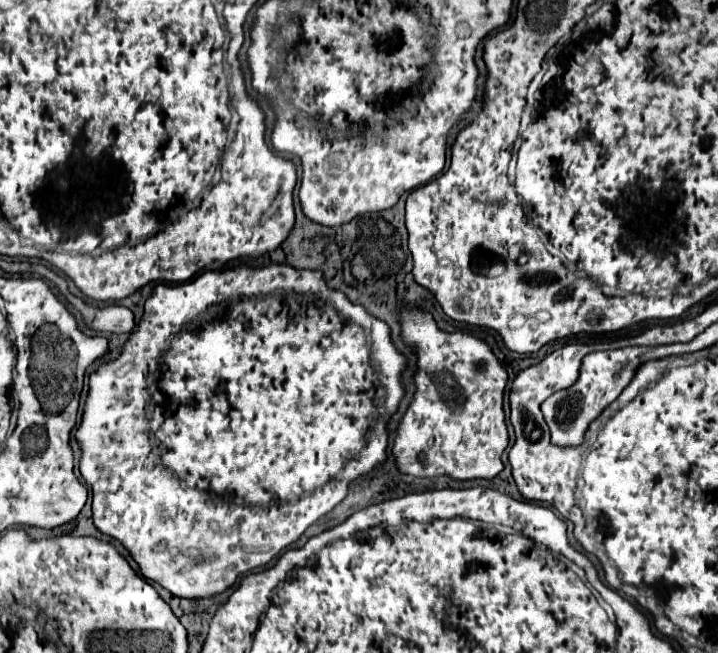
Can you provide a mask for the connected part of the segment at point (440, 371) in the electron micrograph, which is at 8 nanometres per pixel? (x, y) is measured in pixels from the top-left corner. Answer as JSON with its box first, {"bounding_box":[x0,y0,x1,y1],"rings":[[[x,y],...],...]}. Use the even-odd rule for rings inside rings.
{"bounding_box":[392,305,509,481],"rings":[[[400,305],[398,323],[404,345],[410,345],[418,357],[414,373],[416,391],[396,429],[392,449],[398,471],[424,479],[440,475],[460,481],[494,479],[502,467],[500,455],[509,444],[502,409],[508,381],[506,367],[484,339],[460,331],[446,333],[420,307]]]}

